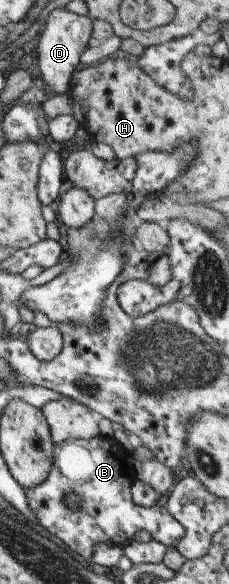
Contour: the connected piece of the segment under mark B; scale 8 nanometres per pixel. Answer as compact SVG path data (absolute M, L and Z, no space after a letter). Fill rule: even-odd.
M113 436L54 443L53 454L49 476L41 484L25 489L27 502L36 520L84 559L91 558L93 548L101 543L127 546L139 530L147 530L153 540L174 547L185 536L185 528L167 512L165 504L145 508L133 502L130 491L135 479L133 458ZM69 493L77 493L82 498L79 510L72 511L65 504L65 495Z

